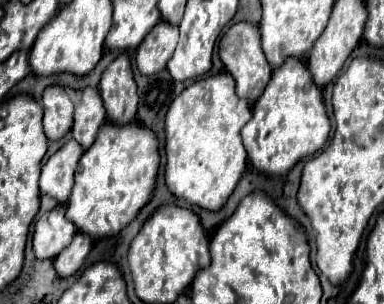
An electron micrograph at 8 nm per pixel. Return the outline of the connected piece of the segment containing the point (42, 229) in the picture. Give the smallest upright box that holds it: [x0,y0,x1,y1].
[33,205,77,259]

